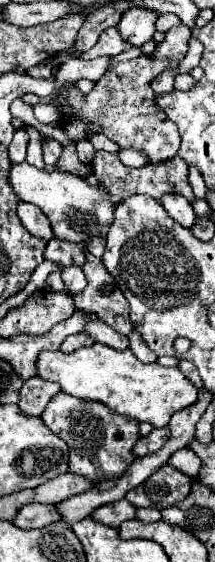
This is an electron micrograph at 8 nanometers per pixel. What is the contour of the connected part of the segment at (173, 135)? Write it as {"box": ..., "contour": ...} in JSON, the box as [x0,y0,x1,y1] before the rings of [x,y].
{"box":[63,25,191,163],"contour":[[[177,25],[167,31],[167,37],[163,43],[159,43],[159,49],[153,57],[137,57],[133,61],[125,61],[115,65],[111,71],[107,71],[93,87],[93,91],[85,97],[79,93],[75,85],[69,87],[69,97],[63,105],[63,129],[69,139],[81,141],[87,139],[91,133],[105,133],[111,141],[115,141],[121,147],[143,151],[149,159],[149,163],[161,163],[177,155],[179,149],[179,131],[169,121],[165,113],[155,104],[155,93],[151,84],[153,79],[167,67],[175,65],[177,59],[181,59],[187,53],[187,43],[191,39],[191,29],[185,25]]]}

